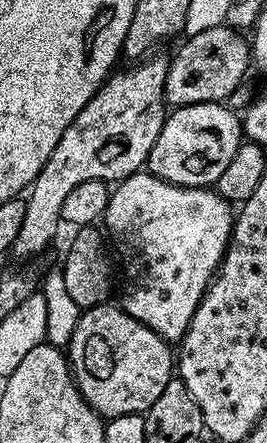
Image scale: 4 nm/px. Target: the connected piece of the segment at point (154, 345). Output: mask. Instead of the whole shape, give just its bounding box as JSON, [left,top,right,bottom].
[65,304,173,419]

